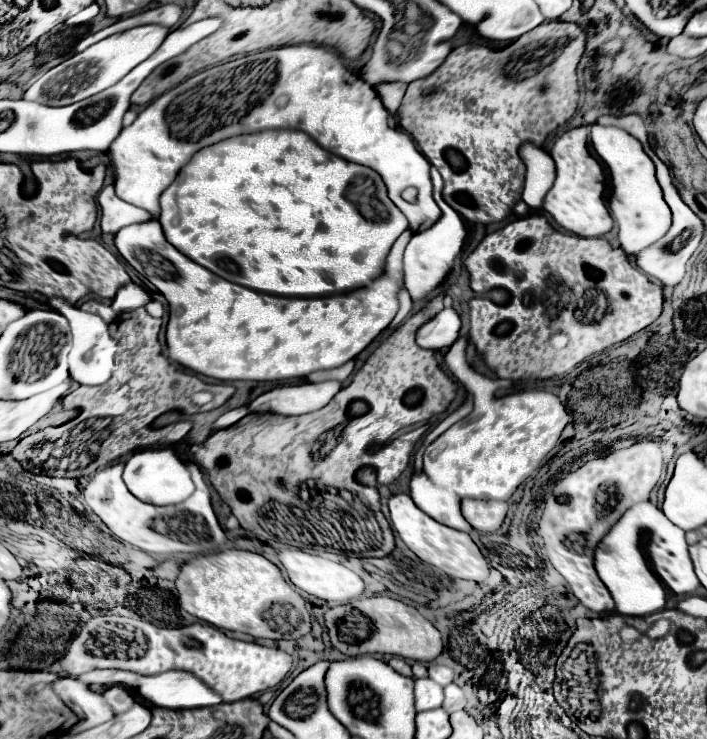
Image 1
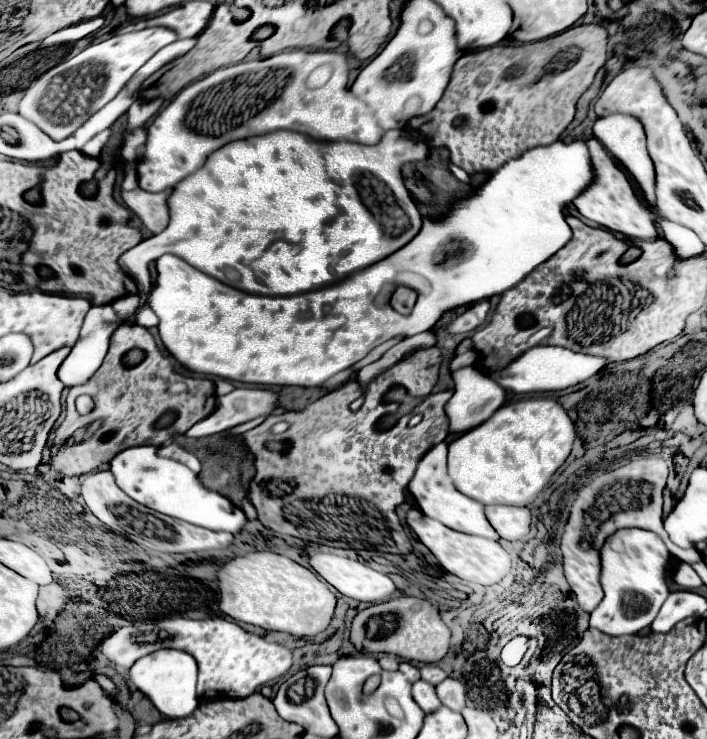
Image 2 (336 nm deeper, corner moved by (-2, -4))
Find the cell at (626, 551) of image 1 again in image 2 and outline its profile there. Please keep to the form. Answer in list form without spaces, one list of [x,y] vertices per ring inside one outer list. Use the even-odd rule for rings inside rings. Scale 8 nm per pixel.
[[[623,528],[609,536],[601,548],[601,586],[605,590],[605,598],[599,608],[591,612],[591,628],[611,636],[639,634],[641,630],[647,630],[669,596],[665,582],[669,556],[665,542],[655,532]]]

